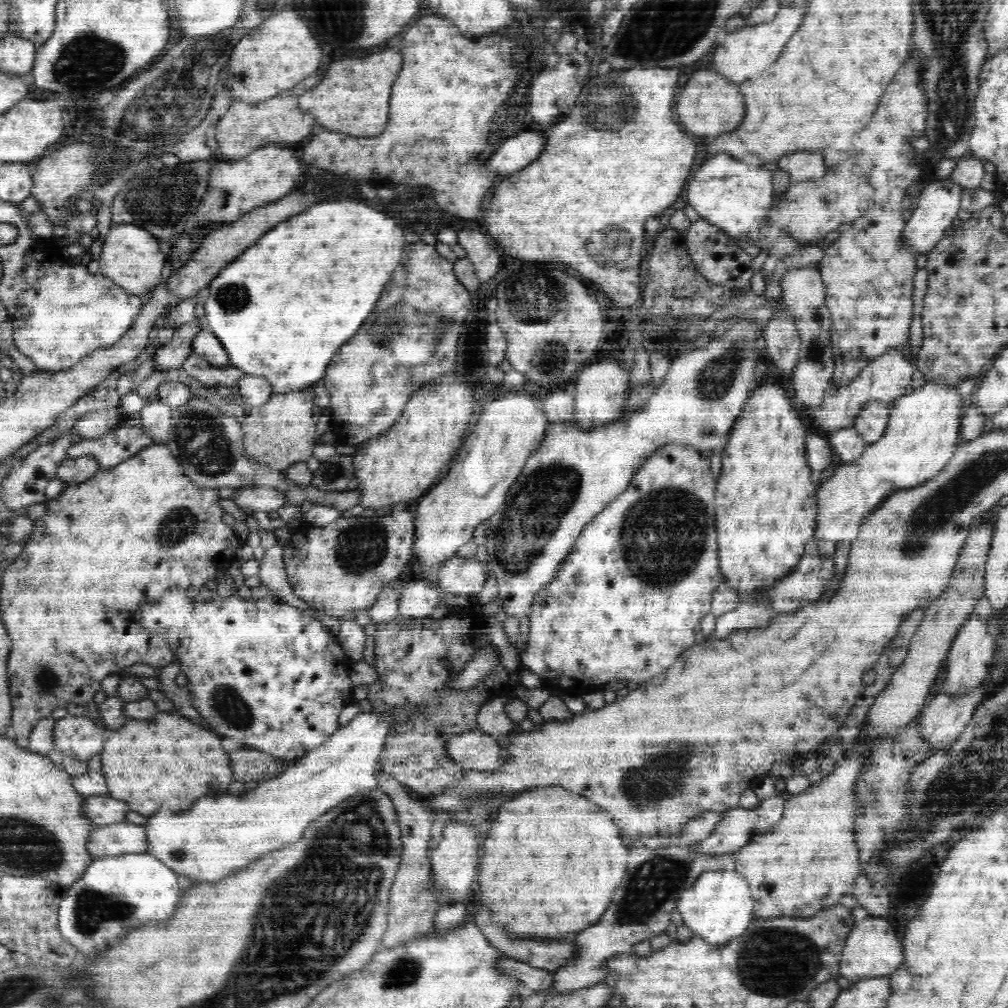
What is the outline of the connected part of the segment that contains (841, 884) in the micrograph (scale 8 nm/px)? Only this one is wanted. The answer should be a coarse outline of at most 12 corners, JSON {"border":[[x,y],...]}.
{"border":[[854,772],[735,853],[758,919],[811,917],[860,876]]}

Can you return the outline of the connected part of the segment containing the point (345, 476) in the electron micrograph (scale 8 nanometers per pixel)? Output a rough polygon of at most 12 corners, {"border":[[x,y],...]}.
{"border":[[351,455],[320,461],[311,485],[357,491]]}

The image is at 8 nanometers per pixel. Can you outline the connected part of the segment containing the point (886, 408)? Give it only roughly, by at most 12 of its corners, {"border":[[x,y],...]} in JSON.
{"border":[[870,401],[853,427],[867,443],[885,433],[892,403]]}

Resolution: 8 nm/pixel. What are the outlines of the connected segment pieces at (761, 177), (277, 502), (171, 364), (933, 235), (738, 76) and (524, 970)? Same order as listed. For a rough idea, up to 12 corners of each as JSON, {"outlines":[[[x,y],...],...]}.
{"outlines":[[[726,154],[706,160],[689,204],[734,240],[772,200],[772,172]],[[265,485],[236,488],[244,512],[277,512],[286,493]],[[204,316],[178,328],[150,357],[155,372],[183,367]],[[928,181],[906,221],[904,238],[928,255],[952,227],[964,189]],[[801,5],[724,33],[712,68],[744,82],[774,64],[798,28]],[[502,960],[502,971],[523,981],[522,999],[550,990],[552,972]]]}

